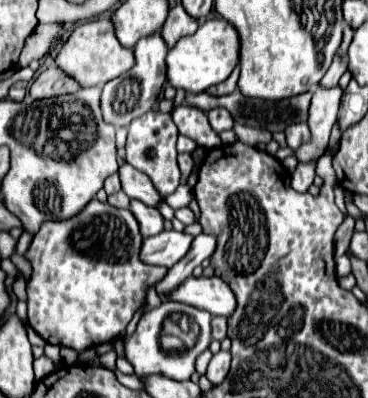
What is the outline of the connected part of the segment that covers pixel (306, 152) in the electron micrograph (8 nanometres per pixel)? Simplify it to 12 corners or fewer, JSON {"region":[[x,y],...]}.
{"region":[[316,86],[310,118],[312,142],[296,150],[300,162],[326,152],[336,122],[340,86]]}

